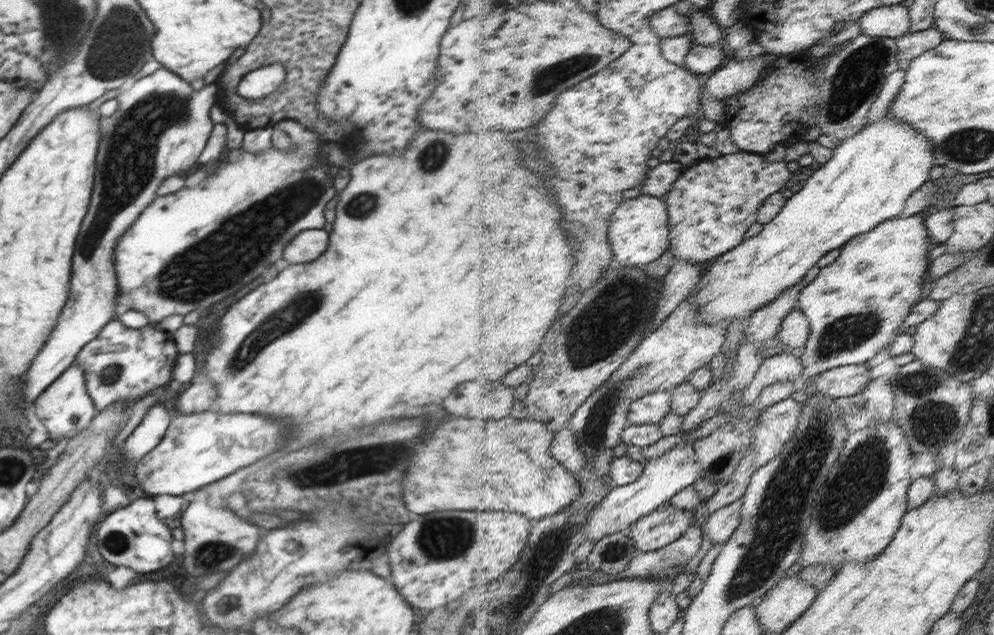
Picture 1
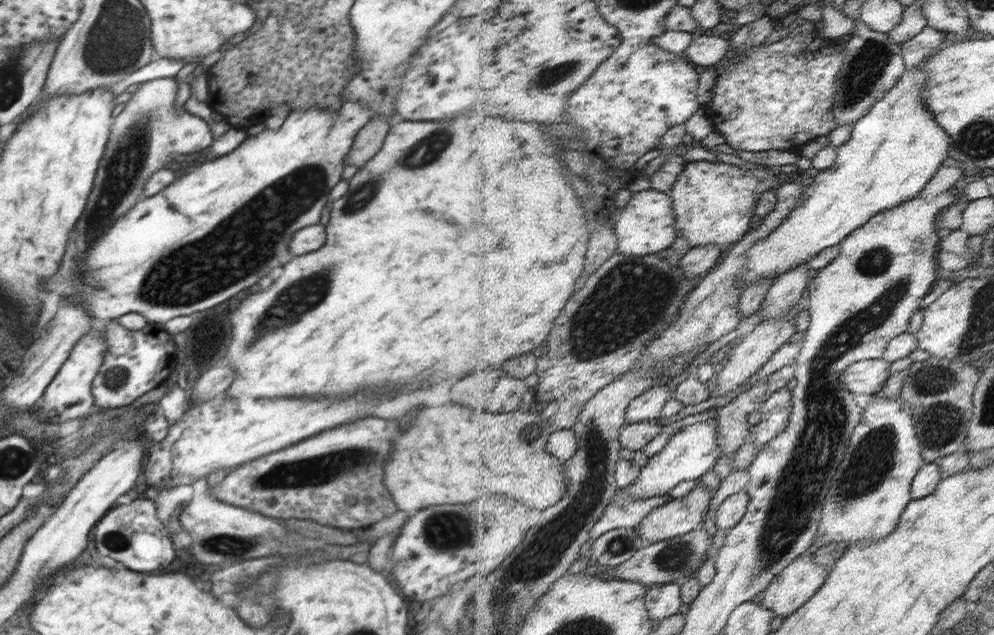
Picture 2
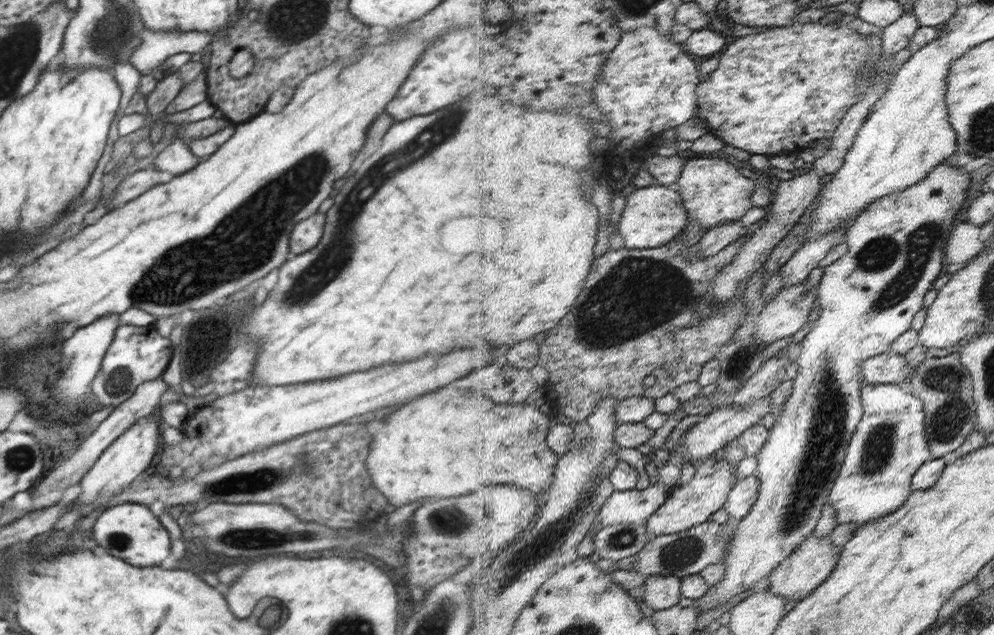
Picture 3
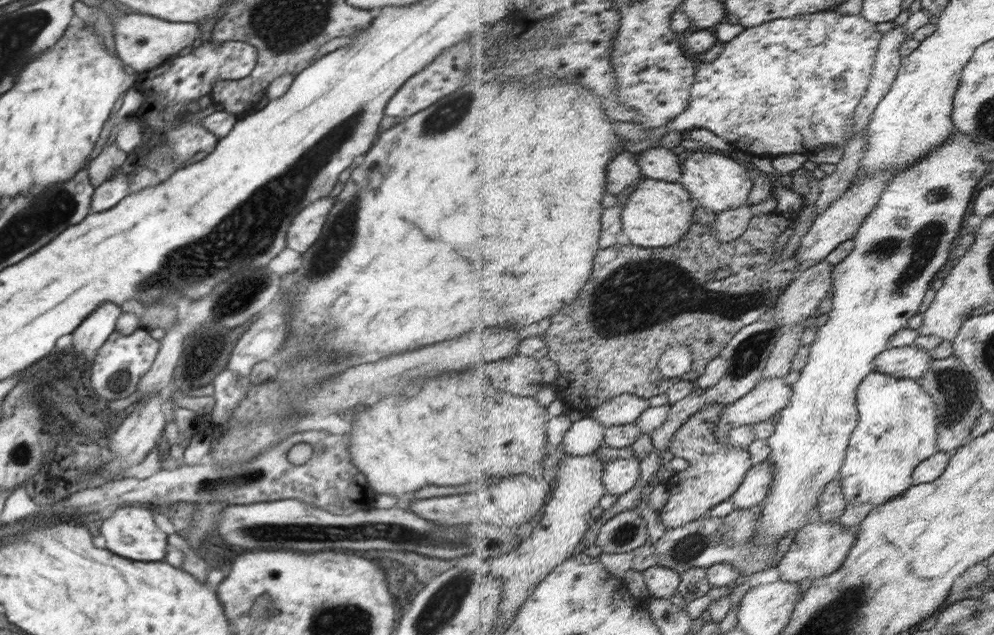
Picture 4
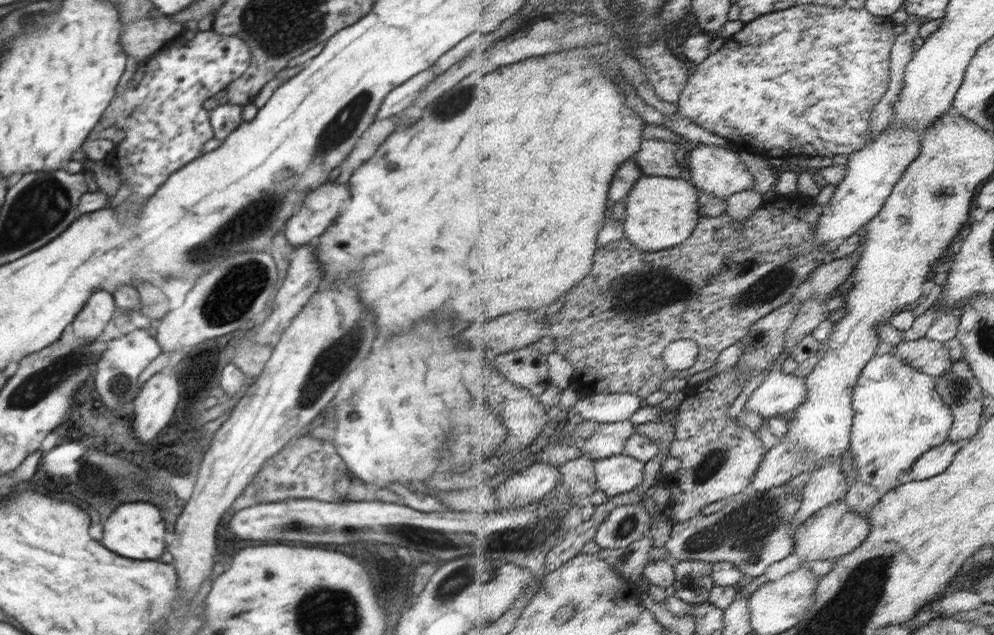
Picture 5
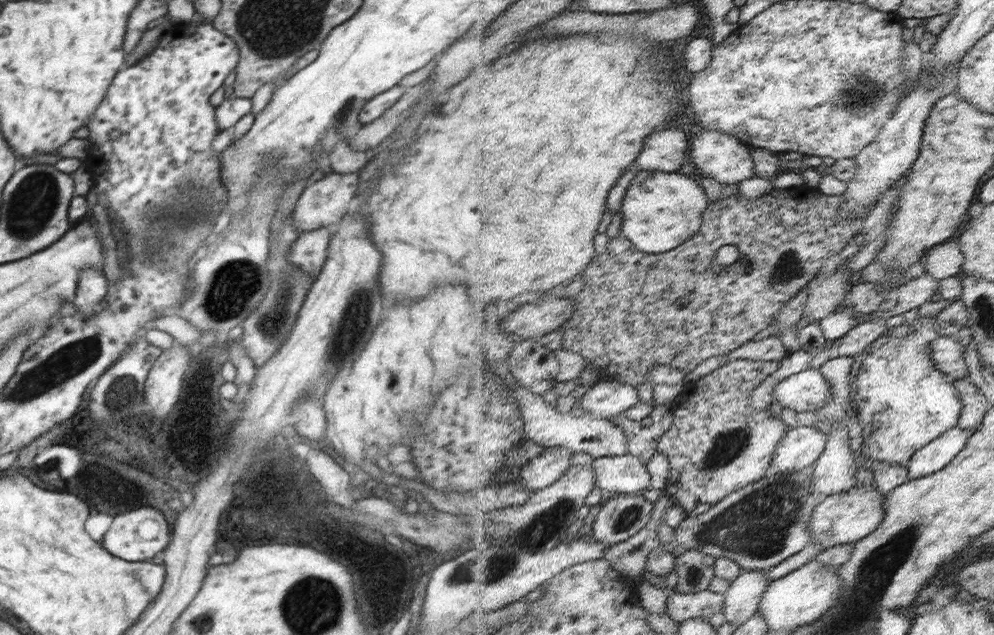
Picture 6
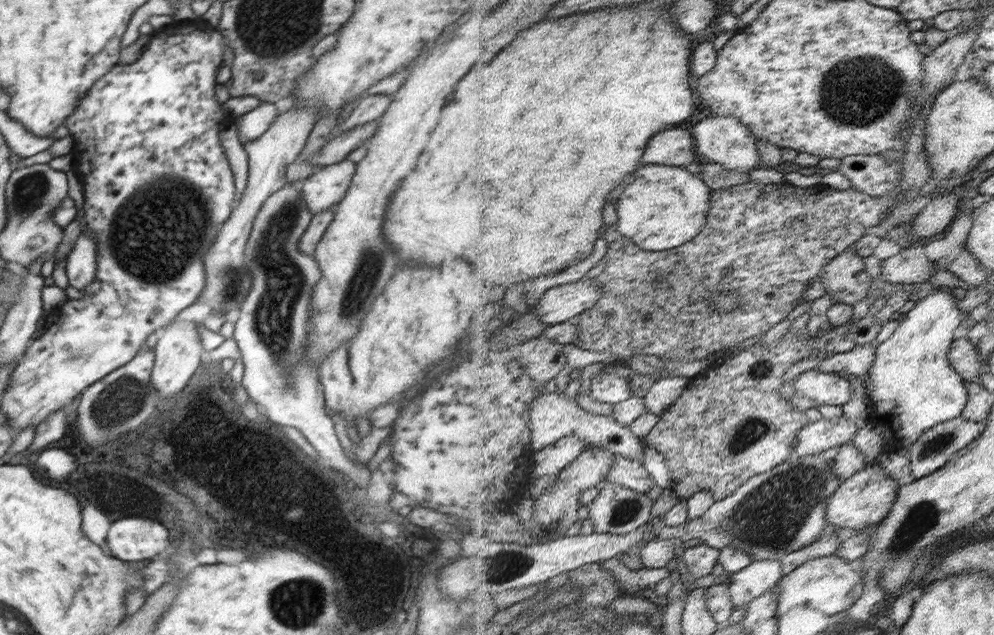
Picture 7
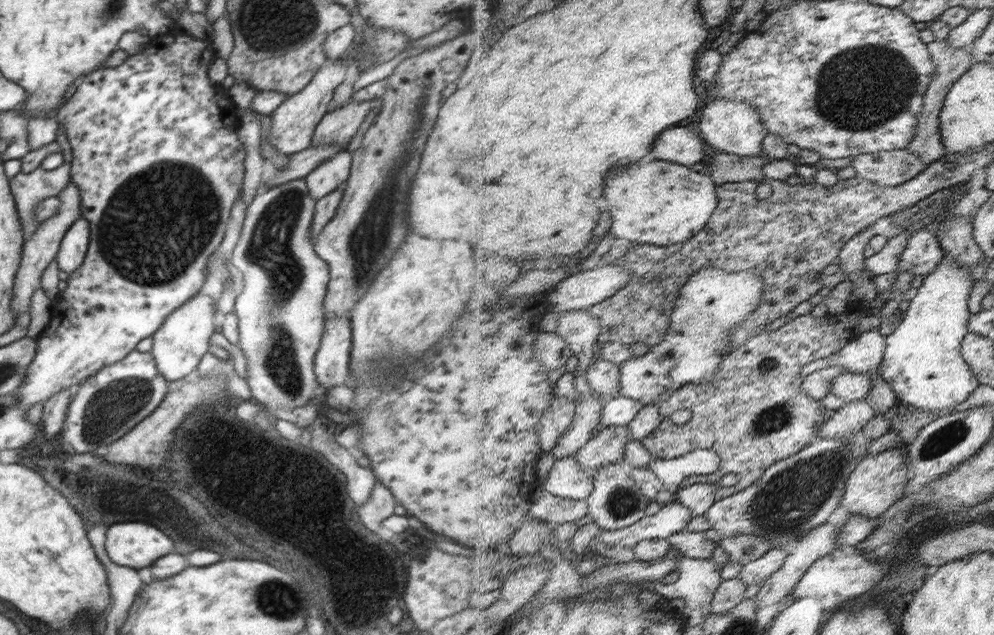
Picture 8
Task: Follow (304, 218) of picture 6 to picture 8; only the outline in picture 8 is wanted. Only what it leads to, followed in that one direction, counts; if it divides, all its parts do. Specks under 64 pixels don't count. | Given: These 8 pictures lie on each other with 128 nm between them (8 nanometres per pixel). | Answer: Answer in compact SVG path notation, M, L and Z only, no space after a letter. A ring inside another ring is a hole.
M342 150L310 171L304 180L312 198L321 199L342 186L342 183L345 183L350 176L352 161L353 154Z

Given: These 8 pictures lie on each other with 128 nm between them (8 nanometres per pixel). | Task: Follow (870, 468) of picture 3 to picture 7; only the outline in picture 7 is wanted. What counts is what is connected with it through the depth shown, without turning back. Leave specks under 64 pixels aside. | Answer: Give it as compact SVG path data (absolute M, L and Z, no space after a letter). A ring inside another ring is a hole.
M926 288L917 305L895 333L878 348L872 378L868 380L874 415L883 425L884 444L912 450L926 430L962 414L968 401L968 381L953 367L949 350L964 316L952 289Z

